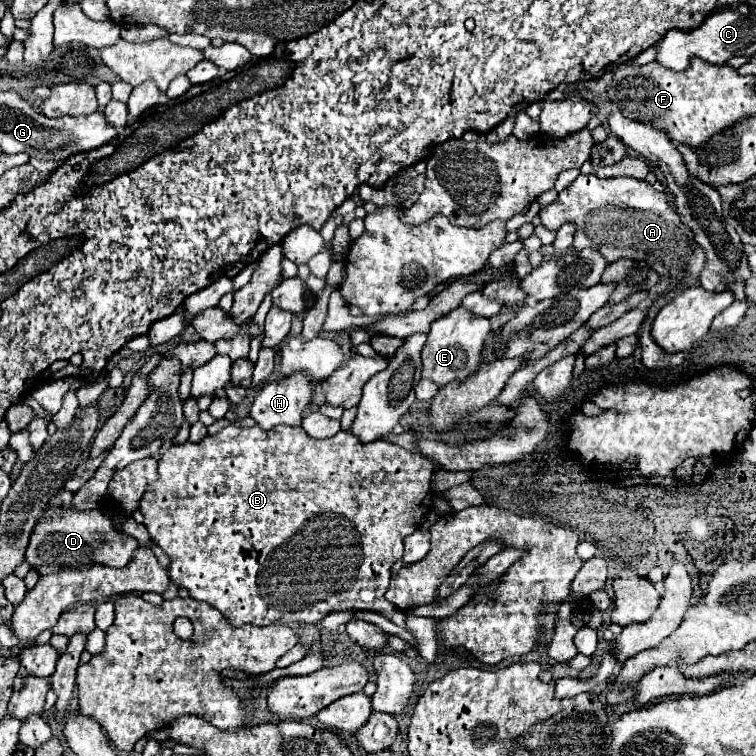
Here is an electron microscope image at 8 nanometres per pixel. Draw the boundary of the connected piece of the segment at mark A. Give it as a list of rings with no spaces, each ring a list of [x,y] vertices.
[[[578,175],[576,181],[558,193],[558,199],[540,211],[542,225],[558,231],[564,223],[574,223],[574,251],[586,247],[602,253],[606,263],[618,259],[648,261],[660,277],[668,277],[676,287],[698,287],[706,253],[694,241],[694,233],[680,221],[674,203],[666,193],[656,191],[646,181],[636,179],[600,179],[596,175]]]

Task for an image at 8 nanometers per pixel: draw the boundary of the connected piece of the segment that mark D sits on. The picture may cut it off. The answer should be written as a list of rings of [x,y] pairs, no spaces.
[[[48,505],[42,517],[36,521],[26,549],[26,561],[40,573],[50,575],[74,567],[92,567],[94,563],[110,563],[110,567],[126,567],[130,553],[138,541],[130,535],[118,539],[114,527],[106,515],[98,509],[90,511],[72,511],[70,507],[52,507]]]

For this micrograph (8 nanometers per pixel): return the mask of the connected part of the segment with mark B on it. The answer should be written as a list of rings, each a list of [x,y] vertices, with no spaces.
[[[228,425],[226,429],[218,431],[216,435],[204,437],[200,443],[182,443],[172,445],[160,459],[158,459],[158,479],[154,483],[148,483],[144,497],[140,499],[140,511],[144,515],[144,525],[150,531],[150,535],[158,541],[158,545],[164,549],[164,553],[170,559],[168,575],[170,581],[178,587],[186,587],[190,591],[190,597],[196,601],[204,601],[212,607],[216,607],[228,623],[234,627],[240,625],[272,625],[272,623],[318,623],[328,613],[336,611],[348,611],[348,609],[366,609],[376,611],[384,617],[388,617],[398,627],[404,627],[406,613],[398,611],[390,601],[386,601],[384,593],[390,583],[390,567],[402,557],[404,551],[404,537],[408,537],[416,527],[422,523],[424,515],[430,511],[434,493],[432,493],[432,473],[434,465],[432,461],[424,459],[418,453],[406,451],[390,441],[374,441],[374,443],[362,443],[354,433],[340,431],[330,439],[314,439],[310,437],[302,427],[286,427],[278,425],[274,431],[262,431],[256,427],[236,427]]]

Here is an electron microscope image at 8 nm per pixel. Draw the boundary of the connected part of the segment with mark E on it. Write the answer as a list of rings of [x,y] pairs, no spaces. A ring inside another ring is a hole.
[[[462,307],[436,319],[422,349],[422,379],[430,379],[438,387],[446,387],[454,381],[466,381],[480,369],[482,347],[490,329],[488,319],[470,315],[470,311],[462,311]]]

